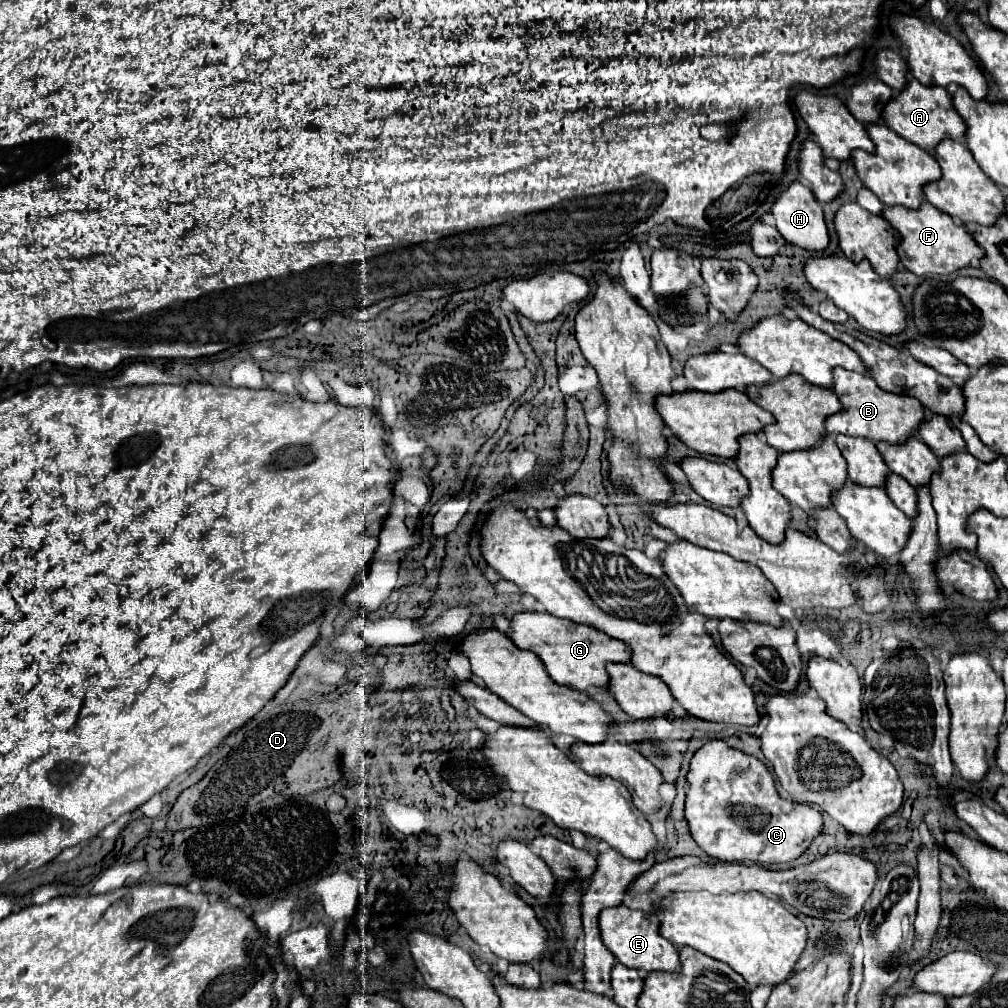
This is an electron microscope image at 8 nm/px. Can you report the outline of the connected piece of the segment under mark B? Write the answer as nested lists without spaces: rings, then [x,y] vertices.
[[[834,369],[834,391],[844,405],[844,413],[834,413],[824,421],[828,435],[852,435],[852,437],[866,437],[870,441],[888,441],[888,443],[902,443],[910,433],[916,433],[918,425],[924,419],[924,407],[914,397],[904,397],[904,393],[884,393],[876,385],[874,379],[862,373],[852,373],[846,369]]]

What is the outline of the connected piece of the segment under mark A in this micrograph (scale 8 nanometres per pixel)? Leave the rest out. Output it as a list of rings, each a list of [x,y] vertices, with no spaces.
[[[912,79],[906,83],[902,91],[898,91],[882,109],[880,121],[896,131],[906,141],[918,145],[920,149],[934,153],[934,147],[942,139],[962,139],[964,137],[964,121],[962,117],[952,109],[952,97],[950,93],[940,85],[922,85],[920,81]]]

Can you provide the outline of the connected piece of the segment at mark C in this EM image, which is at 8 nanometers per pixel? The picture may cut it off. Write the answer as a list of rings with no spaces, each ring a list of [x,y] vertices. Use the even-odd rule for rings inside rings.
[[[710,739],[694,753],[686,781],[688,781],[688,793],[686,793],[684,815],[690,827],[690,835],[702,851],[706,851],[710,857],[718,861],[726,861],[726,863],[750,861],[760,865],[788,863],[794,861],[808,847],[814,835],[818,835],[818,831],[822,829],[820,811],[796,801],[782,799],[776,791],[776,783],[770,771],[766,769],[766,765],[744,751],[736,751],[728,747],[726,741],[722,739]],[[734,805],[746,805],[756,809],[732,809]]]

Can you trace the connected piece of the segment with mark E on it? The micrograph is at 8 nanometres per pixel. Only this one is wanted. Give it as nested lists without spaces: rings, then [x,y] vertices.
[[[616,905],[616,909],[604,909],[604,913],[600,913],[600,935],[604,947],[612,951],[622,965],[642,971],[680,971],[678,951],[658,933],[658,925],[660,917],[656,913],[630,909],[626,905]]]

